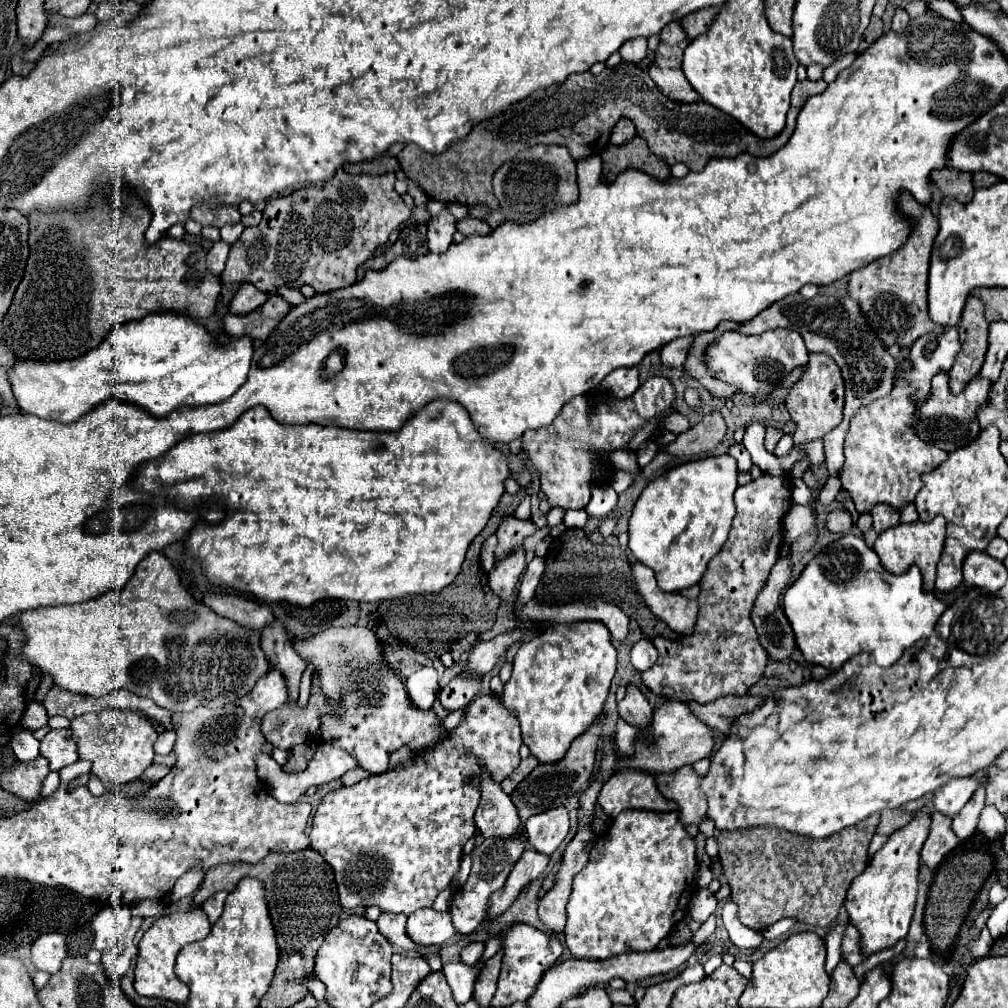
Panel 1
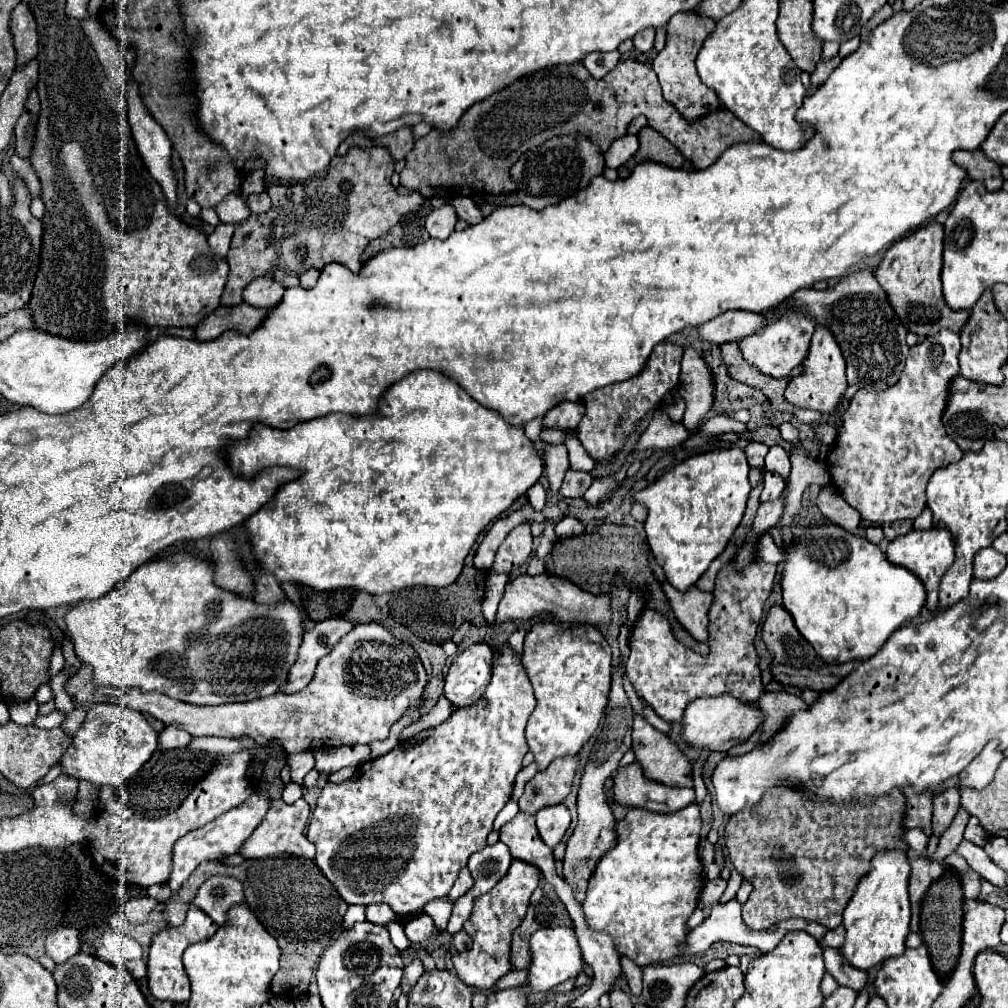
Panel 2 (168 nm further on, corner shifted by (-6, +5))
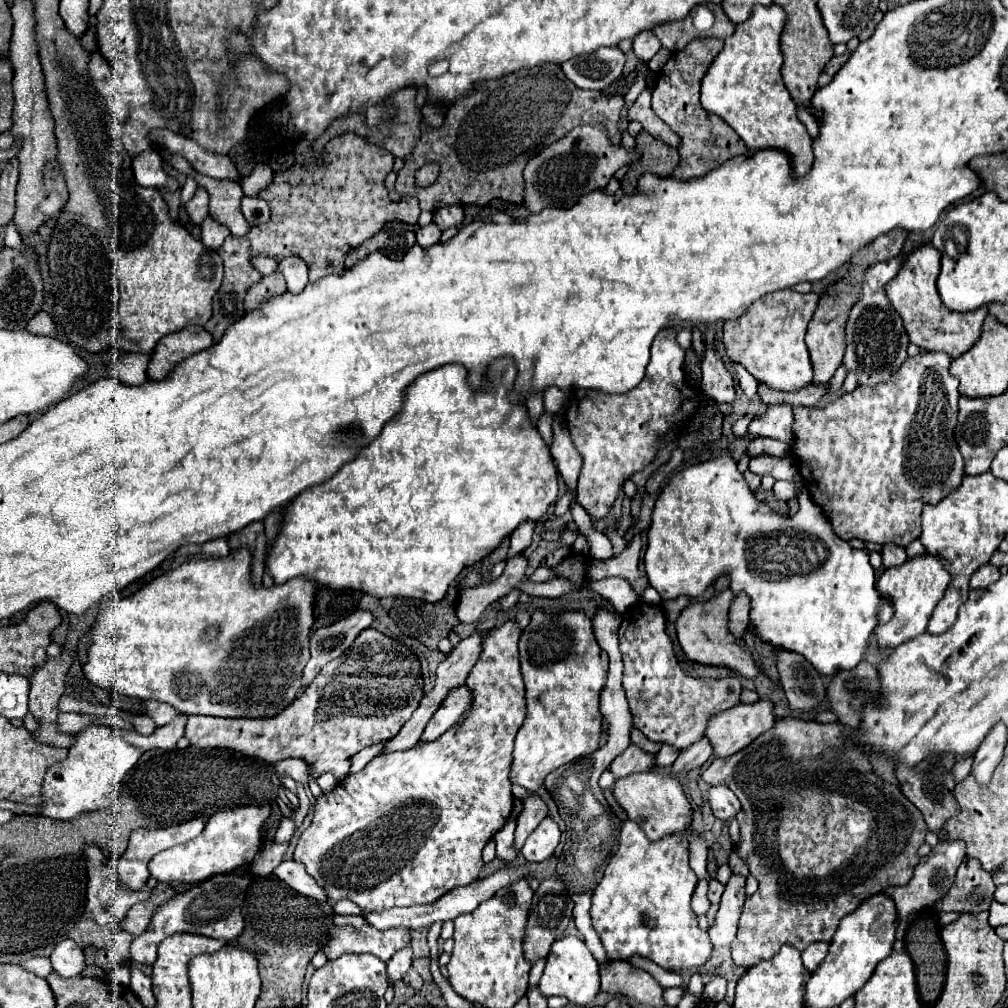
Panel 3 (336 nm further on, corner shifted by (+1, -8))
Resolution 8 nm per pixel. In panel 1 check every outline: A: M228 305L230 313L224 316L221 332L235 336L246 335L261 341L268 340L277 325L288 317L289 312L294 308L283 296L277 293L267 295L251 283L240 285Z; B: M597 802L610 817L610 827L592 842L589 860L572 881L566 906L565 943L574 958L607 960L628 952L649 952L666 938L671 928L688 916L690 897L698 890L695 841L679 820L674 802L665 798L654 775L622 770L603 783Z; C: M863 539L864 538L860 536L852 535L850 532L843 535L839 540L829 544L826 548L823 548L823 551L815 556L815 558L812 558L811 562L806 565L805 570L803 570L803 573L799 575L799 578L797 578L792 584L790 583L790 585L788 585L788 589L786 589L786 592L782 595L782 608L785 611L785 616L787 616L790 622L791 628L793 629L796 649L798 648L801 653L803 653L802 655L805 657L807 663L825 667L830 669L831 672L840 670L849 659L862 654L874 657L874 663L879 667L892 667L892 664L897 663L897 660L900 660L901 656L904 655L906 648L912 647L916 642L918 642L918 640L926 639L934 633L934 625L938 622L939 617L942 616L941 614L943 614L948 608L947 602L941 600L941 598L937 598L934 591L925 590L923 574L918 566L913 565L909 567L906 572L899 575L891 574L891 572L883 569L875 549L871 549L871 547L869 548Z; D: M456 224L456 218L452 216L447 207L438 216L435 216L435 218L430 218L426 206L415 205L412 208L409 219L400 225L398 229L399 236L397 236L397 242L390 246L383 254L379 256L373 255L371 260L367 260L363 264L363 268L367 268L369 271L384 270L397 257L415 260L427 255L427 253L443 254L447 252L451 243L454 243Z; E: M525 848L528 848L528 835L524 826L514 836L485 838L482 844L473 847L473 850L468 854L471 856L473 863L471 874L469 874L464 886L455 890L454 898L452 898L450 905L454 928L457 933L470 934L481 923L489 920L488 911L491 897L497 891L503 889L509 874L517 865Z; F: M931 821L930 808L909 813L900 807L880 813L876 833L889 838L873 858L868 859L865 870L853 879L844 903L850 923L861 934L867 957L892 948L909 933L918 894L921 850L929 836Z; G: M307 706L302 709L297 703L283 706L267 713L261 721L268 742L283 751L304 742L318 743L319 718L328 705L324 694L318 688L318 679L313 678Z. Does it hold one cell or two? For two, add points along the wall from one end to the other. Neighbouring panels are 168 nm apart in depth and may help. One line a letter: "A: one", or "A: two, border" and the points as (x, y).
A: two, border (269, 295), (264, 302), (248, 313), (230, 313)
B: two, border (676, 810), (653, 811), (651, 809), (627, 808), (611, 820)
C: one
D: two, border (430, 218), (426, 223), (426, 241), (430, 252)
E: one
F: two, border (912, 813), (911, 818), (905, 825), (888, 835)
G: one

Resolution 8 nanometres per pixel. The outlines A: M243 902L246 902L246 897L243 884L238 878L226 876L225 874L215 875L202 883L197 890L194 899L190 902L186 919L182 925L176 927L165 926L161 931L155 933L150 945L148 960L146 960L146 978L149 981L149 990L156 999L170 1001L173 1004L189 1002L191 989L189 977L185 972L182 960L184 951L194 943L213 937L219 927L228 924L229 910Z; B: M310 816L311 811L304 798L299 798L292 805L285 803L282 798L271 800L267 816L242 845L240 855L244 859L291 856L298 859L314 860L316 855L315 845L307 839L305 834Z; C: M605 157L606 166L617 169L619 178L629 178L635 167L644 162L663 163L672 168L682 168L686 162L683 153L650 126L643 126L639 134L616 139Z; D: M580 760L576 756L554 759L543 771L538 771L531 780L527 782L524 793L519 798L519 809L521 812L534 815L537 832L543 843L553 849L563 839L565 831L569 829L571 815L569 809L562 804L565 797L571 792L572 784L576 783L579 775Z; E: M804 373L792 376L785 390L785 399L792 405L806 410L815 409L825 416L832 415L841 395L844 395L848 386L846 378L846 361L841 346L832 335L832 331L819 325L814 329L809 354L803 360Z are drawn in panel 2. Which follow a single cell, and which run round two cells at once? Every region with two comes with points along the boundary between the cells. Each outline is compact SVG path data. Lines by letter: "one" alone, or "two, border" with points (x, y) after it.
A: two, border (190, 906), (194, 905), (202, 910), (219, 926)
B: one
C: two, border (638, 134), (638, 148), (623, 164), (616, 168)
D: two, border (561, 804), (544, 806), (534, 815)
E: one

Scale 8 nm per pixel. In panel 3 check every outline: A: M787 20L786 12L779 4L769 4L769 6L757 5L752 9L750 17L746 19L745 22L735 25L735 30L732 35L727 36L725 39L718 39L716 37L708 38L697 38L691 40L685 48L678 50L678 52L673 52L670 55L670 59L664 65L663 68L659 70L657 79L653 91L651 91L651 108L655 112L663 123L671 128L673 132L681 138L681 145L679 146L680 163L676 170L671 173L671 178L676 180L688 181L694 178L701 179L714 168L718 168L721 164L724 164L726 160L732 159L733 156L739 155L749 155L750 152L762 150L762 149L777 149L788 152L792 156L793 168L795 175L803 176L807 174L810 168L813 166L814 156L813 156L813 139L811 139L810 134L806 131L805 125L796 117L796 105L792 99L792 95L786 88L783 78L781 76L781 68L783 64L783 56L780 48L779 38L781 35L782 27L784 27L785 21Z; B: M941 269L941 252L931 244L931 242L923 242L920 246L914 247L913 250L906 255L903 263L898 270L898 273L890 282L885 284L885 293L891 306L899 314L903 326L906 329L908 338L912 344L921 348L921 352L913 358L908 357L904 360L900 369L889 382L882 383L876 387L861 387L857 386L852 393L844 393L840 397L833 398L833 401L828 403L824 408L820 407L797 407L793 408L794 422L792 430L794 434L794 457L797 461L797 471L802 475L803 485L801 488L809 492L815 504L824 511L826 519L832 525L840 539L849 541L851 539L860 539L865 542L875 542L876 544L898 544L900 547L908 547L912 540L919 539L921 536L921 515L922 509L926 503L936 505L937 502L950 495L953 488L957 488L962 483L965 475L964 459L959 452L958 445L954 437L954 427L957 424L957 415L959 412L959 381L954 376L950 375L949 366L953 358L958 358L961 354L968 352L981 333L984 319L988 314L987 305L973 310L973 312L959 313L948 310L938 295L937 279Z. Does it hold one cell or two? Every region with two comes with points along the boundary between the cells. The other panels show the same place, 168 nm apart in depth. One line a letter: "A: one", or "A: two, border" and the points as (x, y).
A: two, border (725, 39), (701, 79), (699, 99), (701, 104), (717, 115), (750, 151)
B: two, border (922, 351), (945, 351), (952, 358)

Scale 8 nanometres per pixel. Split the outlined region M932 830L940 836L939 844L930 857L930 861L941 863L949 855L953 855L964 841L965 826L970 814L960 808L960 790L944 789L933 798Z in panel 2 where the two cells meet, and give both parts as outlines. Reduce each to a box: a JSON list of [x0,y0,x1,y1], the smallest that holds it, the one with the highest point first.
[[932,788,960,836],[930,808,970,863]]

